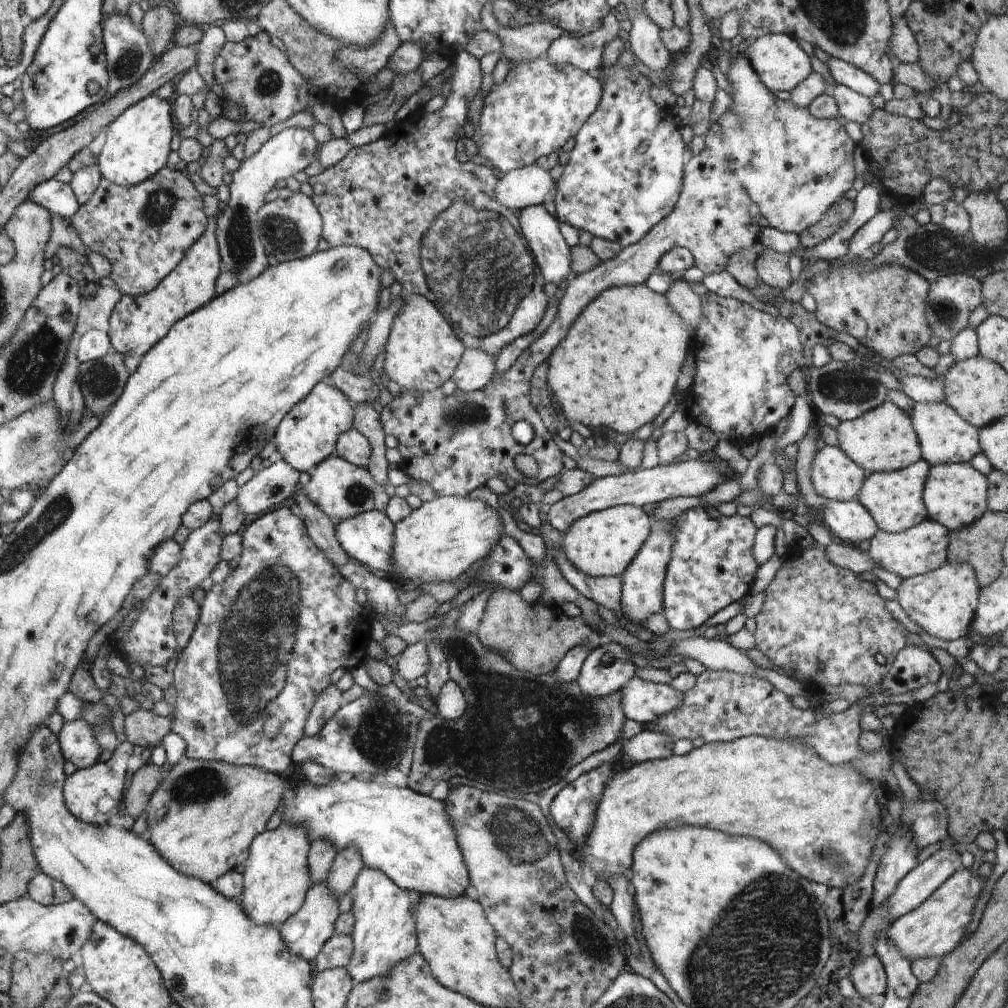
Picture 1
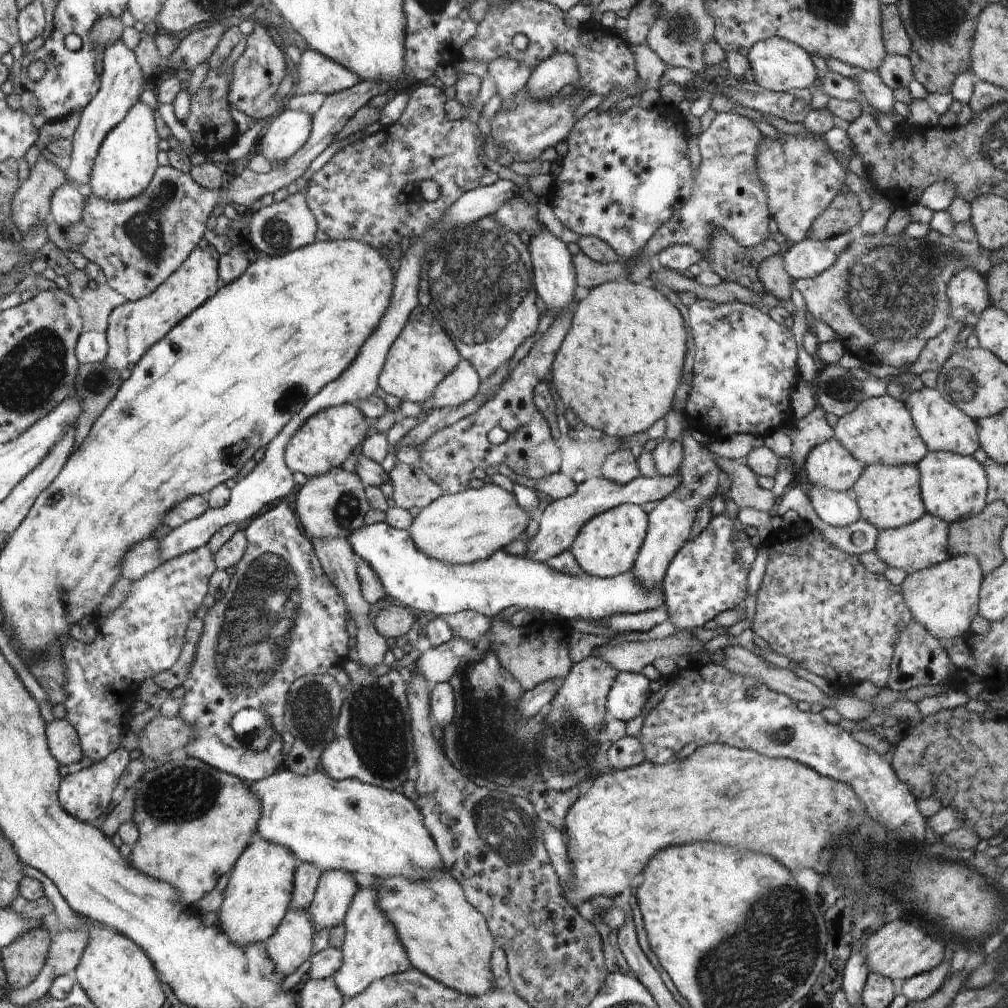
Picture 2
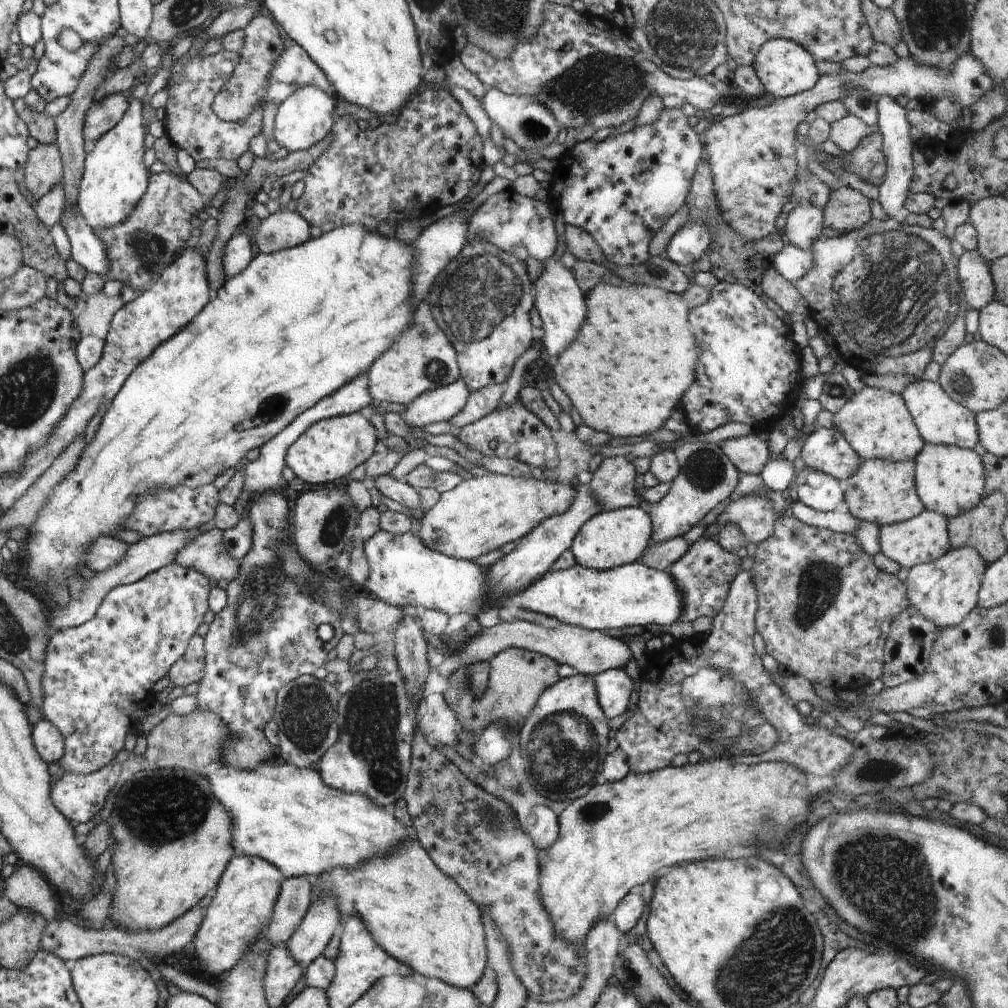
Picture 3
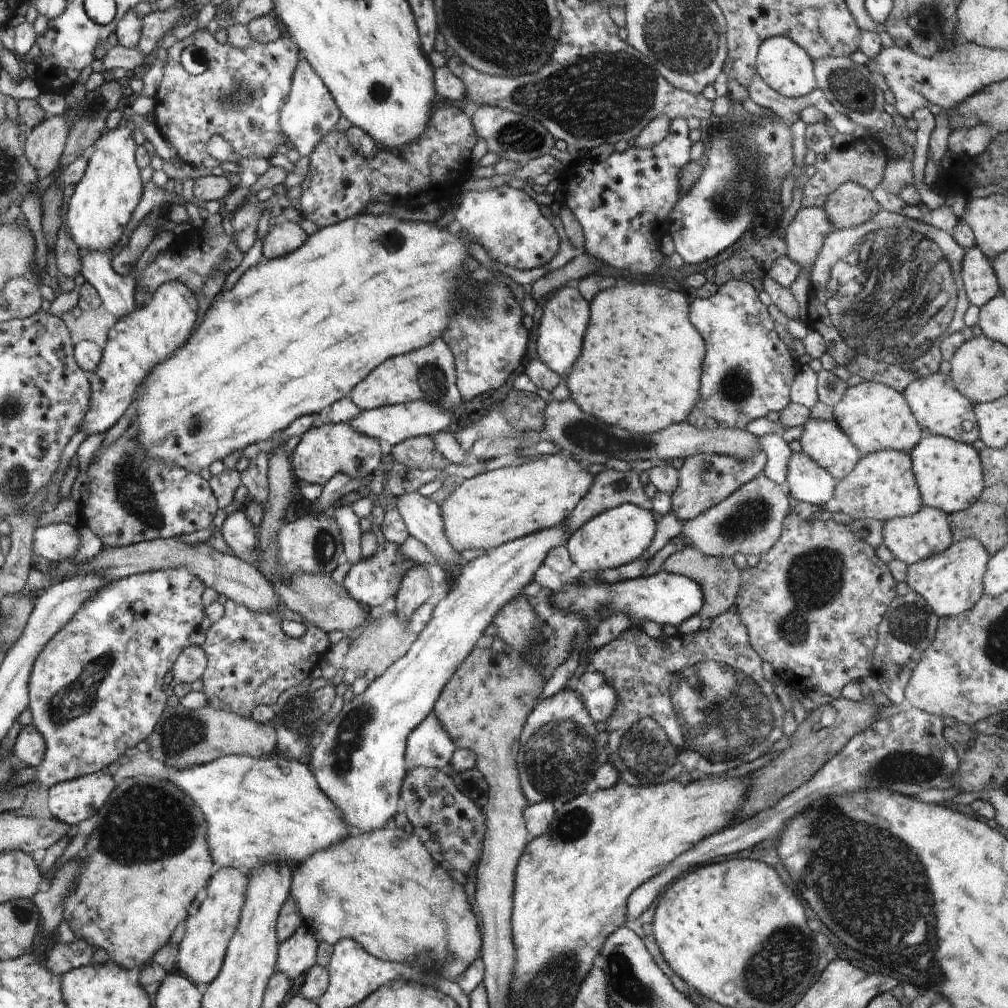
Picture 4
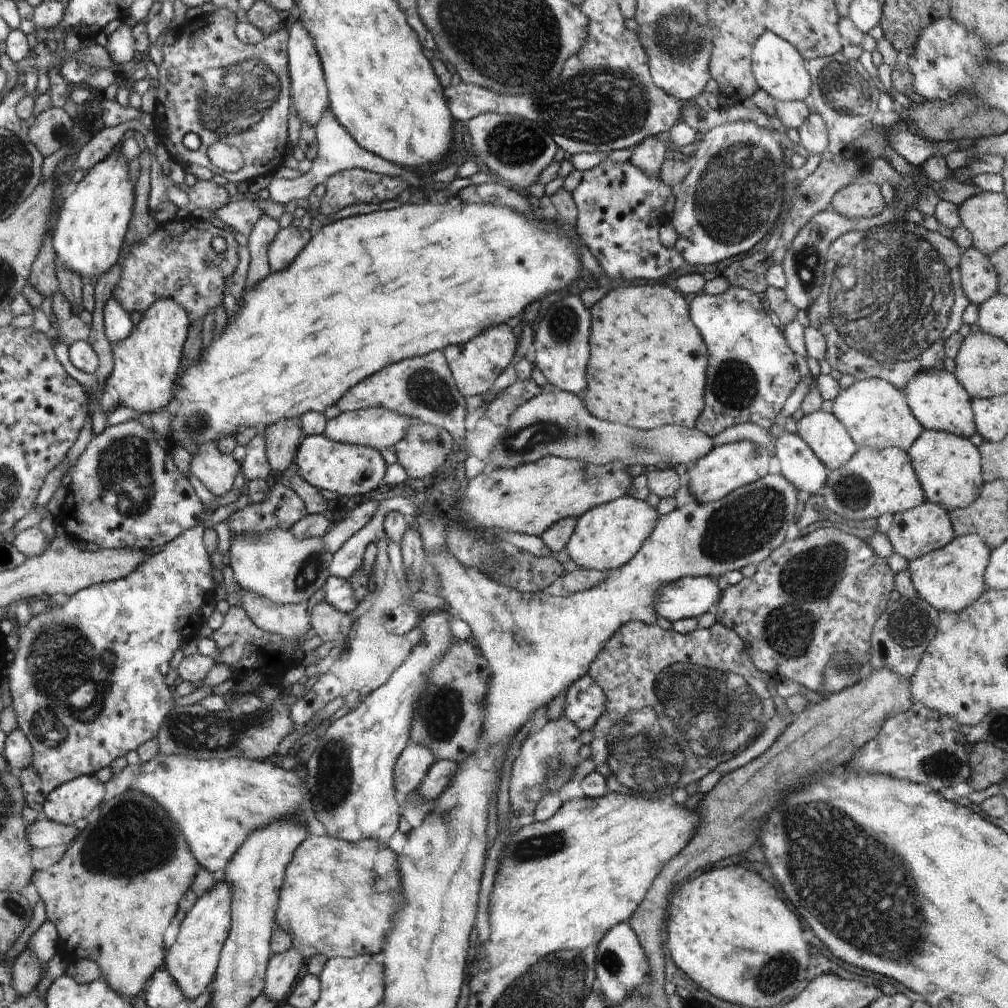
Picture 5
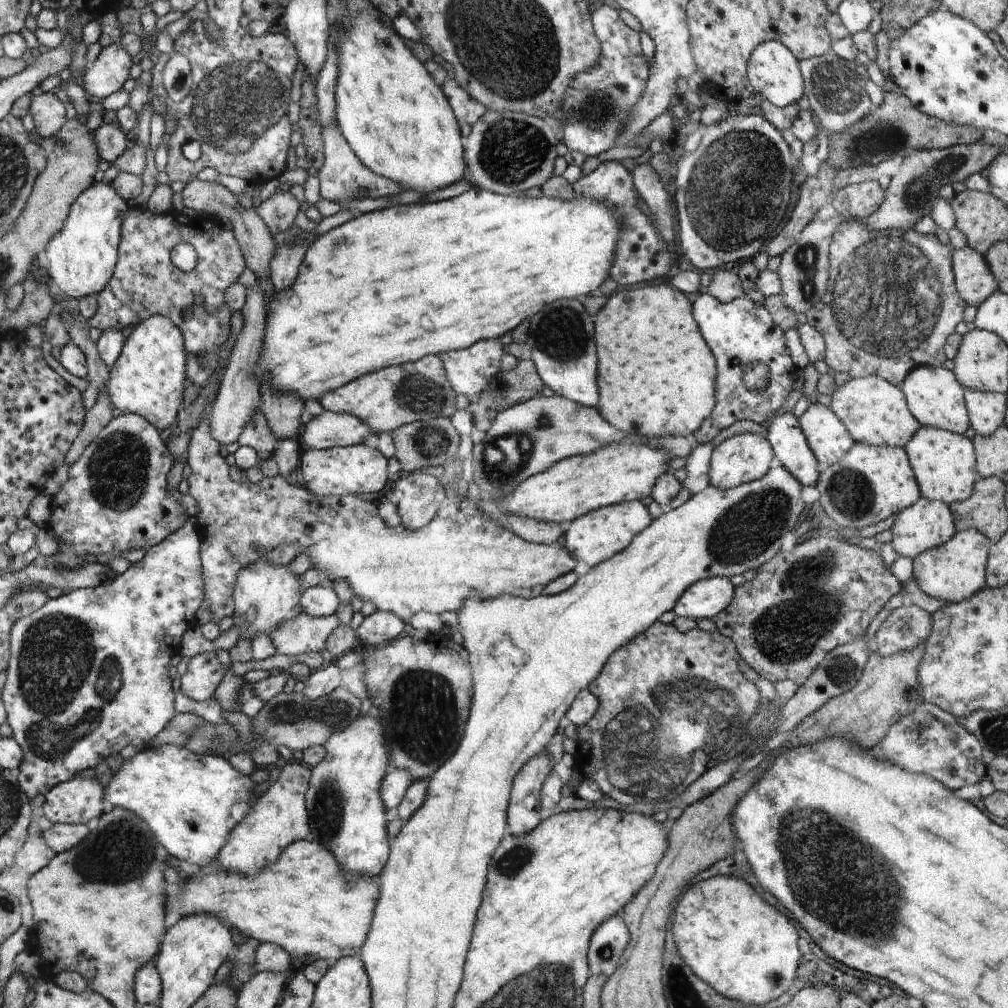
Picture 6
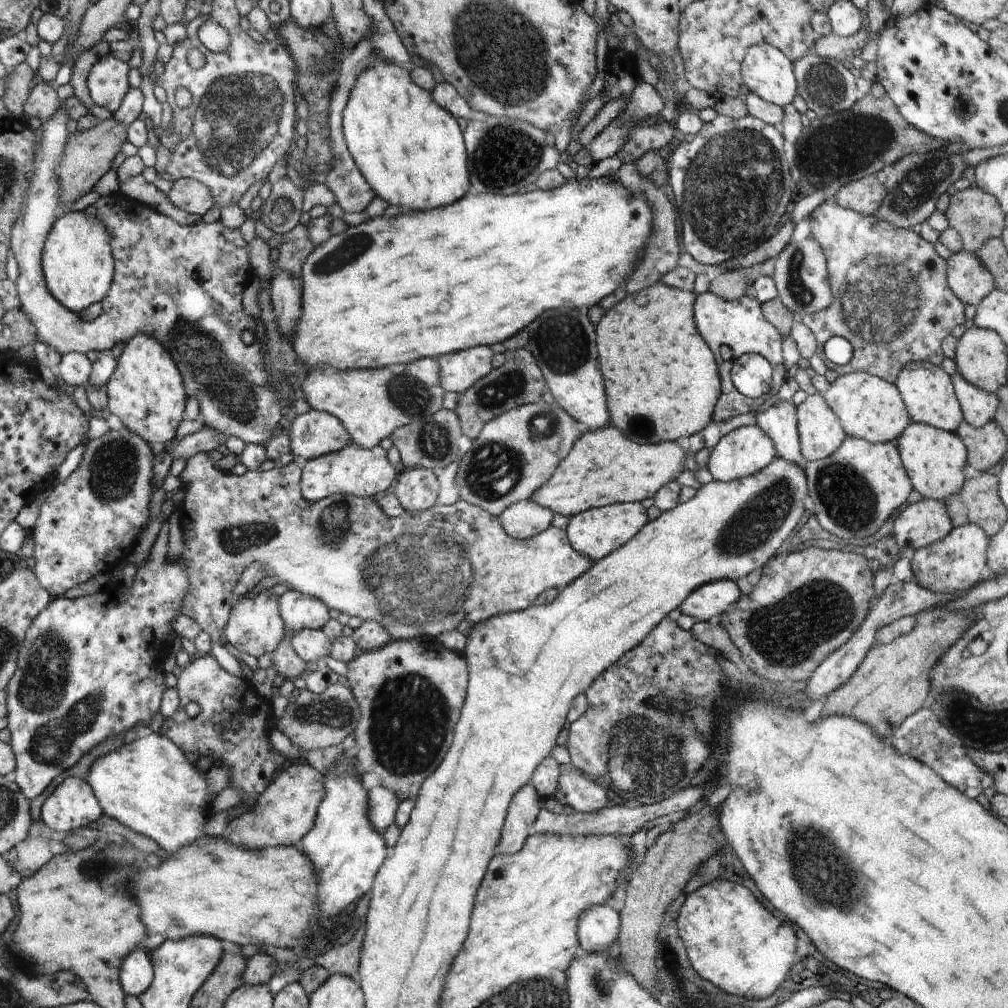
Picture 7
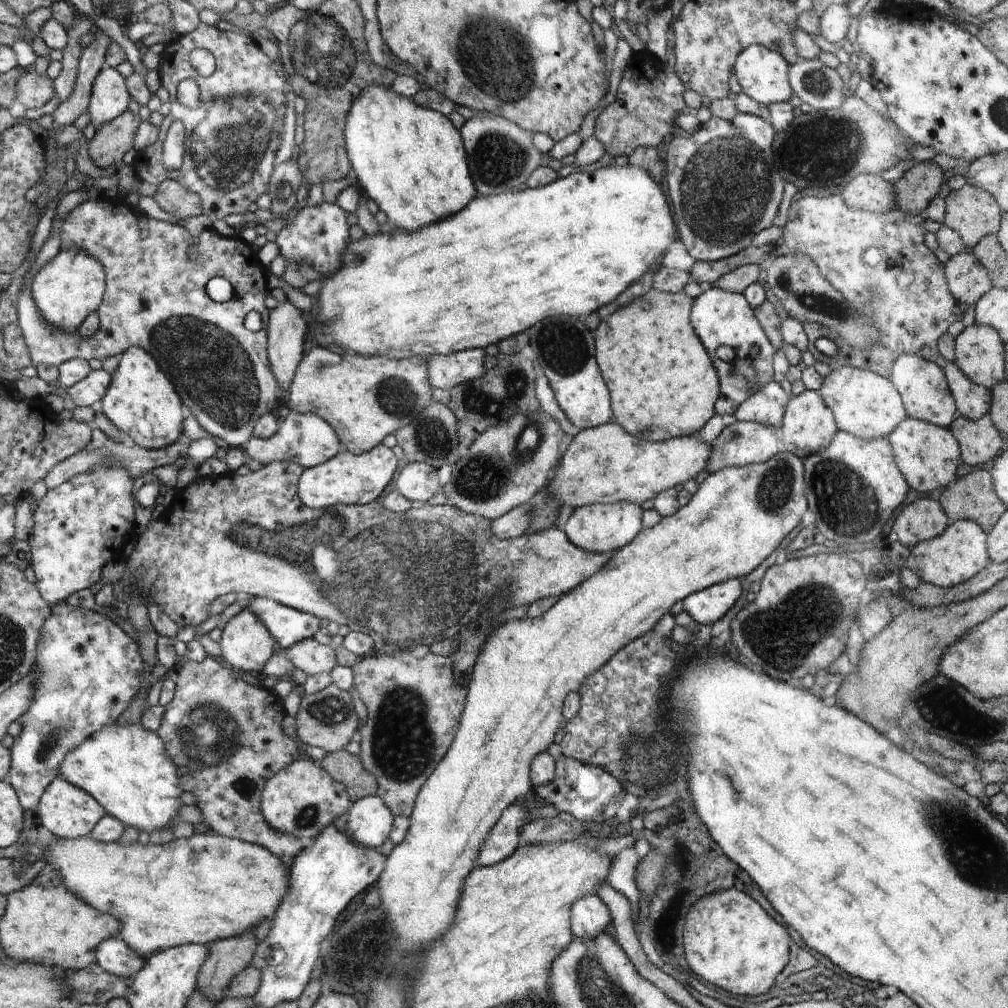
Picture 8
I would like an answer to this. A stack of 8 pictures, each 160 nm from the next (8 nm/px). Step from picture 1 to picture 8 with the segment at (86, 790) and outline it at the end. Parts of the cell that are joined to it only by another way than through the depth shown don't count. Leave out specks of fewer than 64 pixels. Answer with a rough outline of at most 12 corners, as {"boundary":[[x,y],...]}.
{"boundary":[[56,778],[42,796],[40,824],[60,839],[91,833],[103,805]]}

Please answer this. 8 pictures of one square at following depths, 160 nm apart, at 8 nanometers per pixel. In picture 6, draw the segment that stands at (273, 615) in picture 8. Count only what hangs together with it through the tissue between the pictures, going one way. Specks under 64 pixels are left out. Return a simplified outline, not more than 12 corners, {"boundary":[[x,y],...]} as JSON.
{"boundary":[[331,586],[302,590],[297,608],[312,618],[334,615]]}

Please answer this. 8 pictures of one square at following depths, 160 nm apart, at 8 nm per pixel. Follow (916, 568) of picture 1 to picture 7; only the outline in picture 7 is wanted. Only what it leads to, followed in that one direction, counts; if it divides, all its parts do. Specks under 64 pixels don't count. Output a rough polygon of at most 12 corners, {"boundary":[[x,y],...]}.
{"boundary":[[923,499],[896,518],[891,535],[914,552],[953,527],[943,500]]}

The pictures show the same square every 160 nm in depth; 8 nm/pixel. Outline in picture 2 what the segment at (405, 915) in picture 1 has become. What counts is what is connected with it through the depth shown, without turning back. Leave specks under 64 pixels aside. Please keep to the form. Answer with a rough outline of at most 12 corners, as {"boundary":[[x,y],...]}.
{"boundary":[[360,886],[333,976],[346,1000],[410,970],[379,892]]}

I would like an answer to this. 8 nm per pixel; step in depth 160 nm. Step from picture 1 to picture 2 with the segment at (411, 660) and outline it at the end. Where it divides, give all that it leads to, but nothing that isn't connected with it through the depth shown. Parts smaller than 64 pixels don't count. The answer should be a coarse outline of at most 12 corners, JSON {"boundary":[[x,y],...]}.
{"boundary":[[460,637],[423,650],[414,664],[425,681],[449,682],[462,661],[483,659]]}

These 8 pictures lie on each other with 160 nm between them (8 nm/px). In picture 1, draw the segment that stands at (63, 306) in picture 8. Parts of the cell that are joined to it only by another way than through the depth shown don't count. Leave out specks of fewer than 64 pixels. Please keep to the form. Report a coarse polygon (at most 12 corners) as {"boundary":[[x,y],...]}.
{"boundary":[[151,94],[108,125],[97,156],[120,186],[154,177],[170,154],[172,104]]}

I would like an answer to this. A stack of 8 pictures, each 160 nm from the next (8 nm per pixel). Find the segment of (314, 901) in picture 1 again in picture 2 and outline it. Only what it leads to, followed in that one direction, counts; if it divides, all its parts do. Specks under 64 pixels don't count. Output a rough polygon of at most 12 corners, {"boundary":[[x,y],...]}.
{"boundary":[[292,909],[267,940],[287,977],[312,956],[317,930],[308,909]]}

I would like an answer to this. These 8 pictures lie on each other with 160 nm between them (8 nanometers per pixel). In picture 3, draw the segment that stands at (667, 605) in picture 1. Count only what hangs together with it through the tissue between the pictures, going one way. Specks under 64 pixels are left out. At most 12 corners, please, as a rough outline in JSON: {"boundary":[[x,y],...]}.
{"boundary":[[702,536],[668,570],[679,620],[723,610],[740,556]]}

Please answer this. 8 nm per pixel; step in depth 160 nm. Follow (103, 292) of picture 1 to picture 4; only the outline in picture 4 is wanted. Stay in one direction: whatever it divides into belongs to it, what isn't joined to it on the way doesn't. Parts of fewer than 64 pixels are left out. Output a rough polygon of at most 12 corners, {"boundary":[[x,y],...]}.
{"boundary":[[100,305],[79,318],[62,313],[73,342],[102,350],[116,316]]}

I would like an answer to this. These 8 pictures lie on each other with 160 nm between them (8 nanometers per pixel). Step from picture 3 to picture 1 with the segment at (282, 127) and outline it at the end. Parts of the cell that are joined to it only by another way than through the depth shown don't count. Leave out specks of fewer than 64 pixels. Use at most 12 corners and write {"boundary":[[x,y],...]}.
{"boundary":[[312,130],[272,135],[232,172],[215,234],[237,285],[268,266],[258,214],[280,178],[304,171]]}

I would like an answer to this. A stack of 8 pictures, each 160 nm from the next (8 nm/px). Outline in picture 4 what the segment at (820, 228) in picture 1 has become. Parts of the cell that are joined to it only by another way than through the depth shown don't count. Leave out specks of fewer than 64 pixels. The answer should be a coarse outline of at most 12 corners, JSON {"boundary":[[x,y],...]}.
{"boundary":[[848,181],[824,210],[834,229],[851,229],[881,208],[866,187]]}

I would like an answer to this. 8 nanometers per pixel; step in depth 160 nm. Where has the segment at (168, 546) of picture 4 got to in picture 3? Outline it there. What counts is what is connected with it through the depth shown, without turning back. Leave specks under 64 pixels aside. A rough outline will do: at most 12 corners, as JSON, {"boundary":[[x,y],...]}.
{"boundary":[[220,529],[200,533],[174,563],[230,582],[239,561]]}

